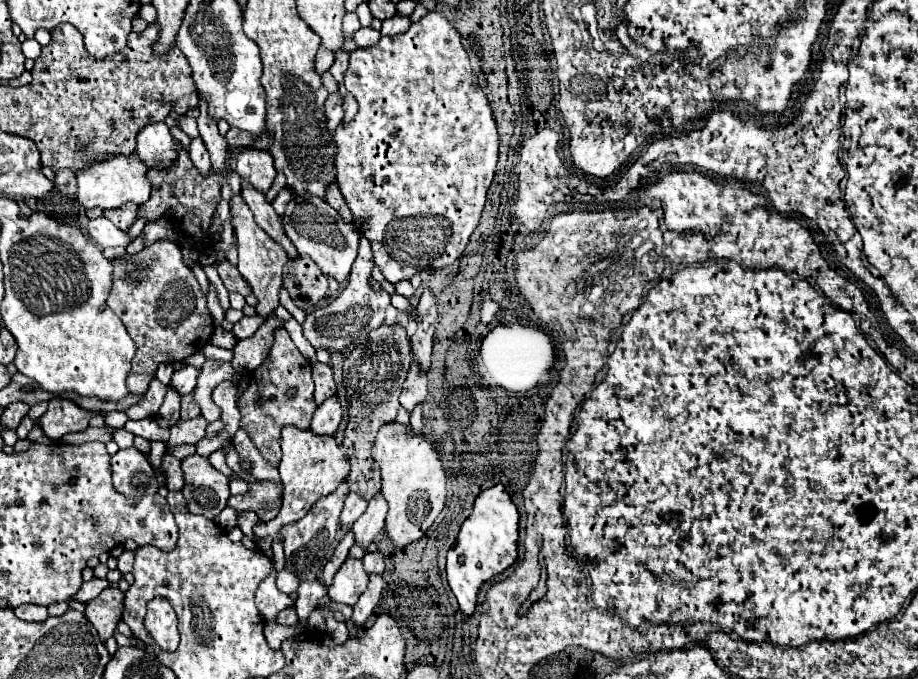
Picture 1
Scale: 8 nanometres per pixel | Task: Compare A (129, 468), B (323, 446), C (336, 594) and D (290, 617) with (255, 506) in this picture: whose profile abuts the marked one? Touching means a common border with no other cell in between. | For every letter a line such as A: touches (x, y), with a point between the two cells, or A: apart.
A: apart
B: touches (278, 509)
C: apart
D: apart

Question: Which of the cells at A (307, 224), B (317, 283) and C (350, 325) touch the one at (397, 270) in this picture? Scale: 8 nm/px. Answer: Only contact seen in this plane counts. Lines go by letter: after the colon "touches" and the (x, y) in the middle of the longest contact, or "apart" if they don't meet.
A: touches (356, 229)
B: apart
C: touches (370, 248)

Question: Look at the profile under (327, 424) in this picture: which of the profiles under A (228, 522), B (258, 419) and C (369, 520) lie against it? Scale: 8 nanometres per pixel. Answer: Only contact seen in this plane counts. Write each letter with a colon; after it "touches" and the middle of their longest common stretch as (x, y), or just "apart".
A: apart
B: touches (312, 417)
C: apart

